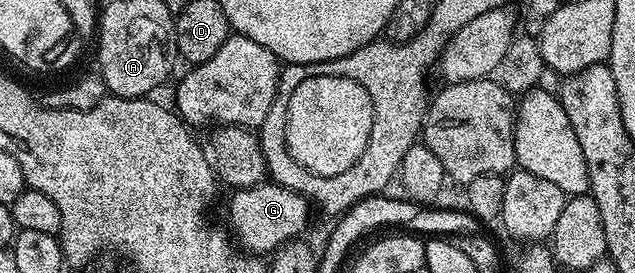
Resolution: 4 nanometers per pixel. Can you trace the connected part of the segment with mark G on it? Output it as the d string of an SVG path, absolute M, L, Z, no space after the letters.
M263 183L247 189L235 189L229 195L230 202L226 205L226 217L230 220L228 229L243 250L254 255L270 255L285 241L293 241L305 234L302 232L310 221L312 206L296 191L283 185Z

